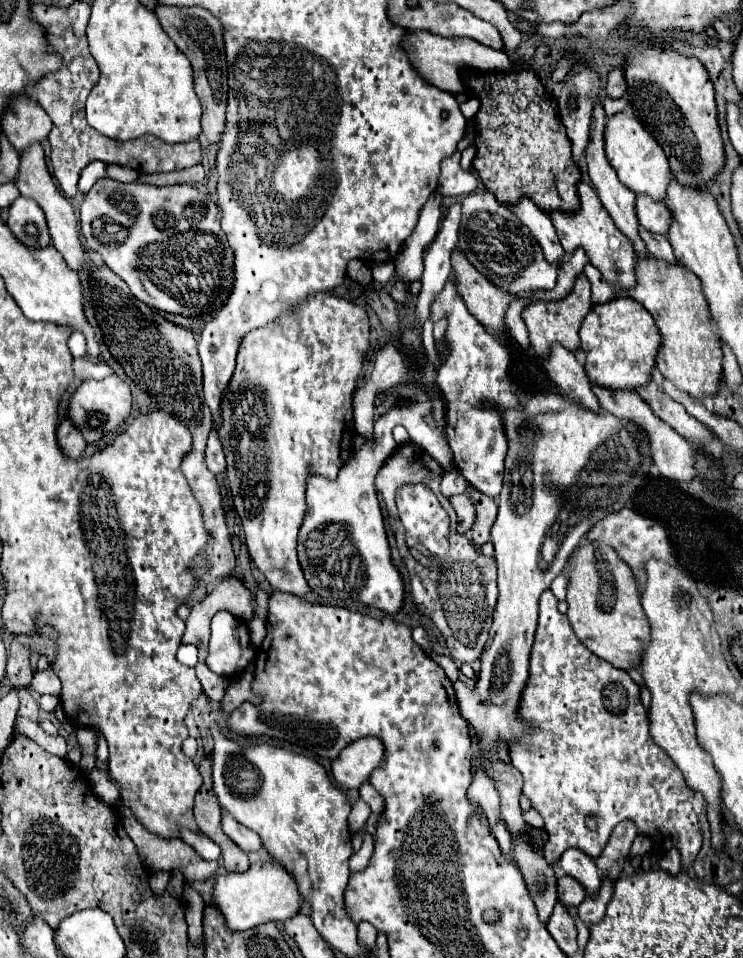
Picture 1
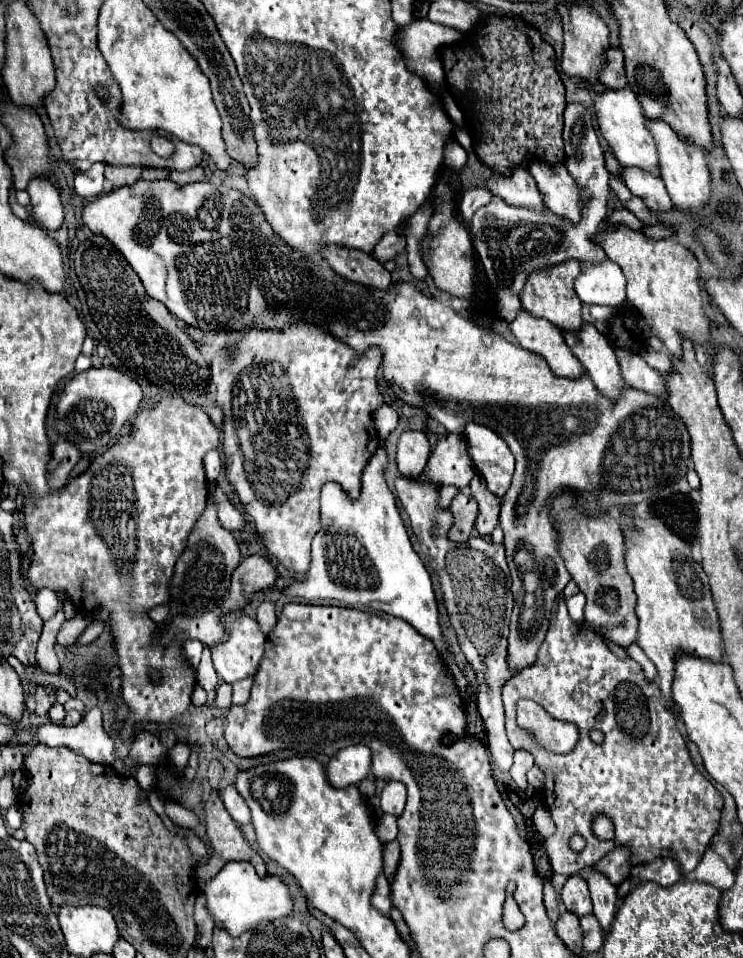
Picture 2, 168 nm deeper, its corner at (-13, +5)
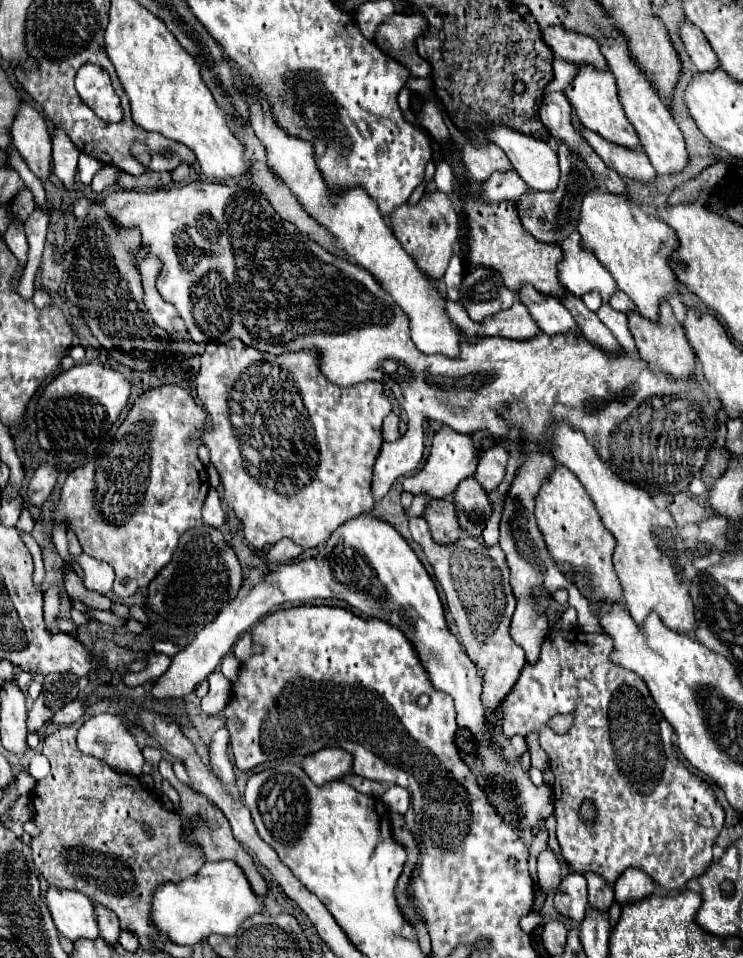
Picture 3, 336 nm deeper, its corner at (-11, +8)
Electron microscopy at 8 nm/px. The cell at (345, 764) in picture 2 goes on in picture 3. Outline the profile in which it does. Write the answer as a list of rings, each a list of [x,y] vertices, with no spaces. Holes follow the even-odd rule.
[[[326,748],[326,750],[318,750],[312,756],[306,756],[302,768],[314,780],[314,784],[322,786],[326,782],[334,782],[350,774],[352,760],[354,760],[352,754],[342,748]]]

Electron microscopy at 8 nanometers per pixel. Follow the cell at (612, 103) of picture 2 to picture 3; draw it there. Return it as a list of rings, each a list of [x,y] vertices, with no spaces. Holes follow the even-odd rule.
[[[580,66],[574,82],[566,88],[566,96],[572,104],[572,108],[576,110],[580,122],[588,130],[596,132],[598,136],[602,136],[604,140],[608,140],[612,144],[618,144],[618,146],[624,146],[624,148],[630,148],[630,150],[634,150],[634,148],[640,150],[638,134],[636,134],[634,126],[630,124],[630,120],[624,114],[622,102],[618,100],[616,80],[610,72],[600,72],[600,70],[594,70],[590,66]]]

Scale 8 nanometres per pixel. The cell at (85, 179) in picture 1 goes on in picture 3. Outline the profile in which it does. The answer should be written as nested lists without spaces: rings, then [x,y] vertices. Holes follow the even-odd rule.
[[[80,154],[80,160],[78,160],[78,174],[80,174],[80,182],[82,184],[90,184],[94,174],[102,168],[102,162],[94,160],[92,156],[86,156],[86,154]]]

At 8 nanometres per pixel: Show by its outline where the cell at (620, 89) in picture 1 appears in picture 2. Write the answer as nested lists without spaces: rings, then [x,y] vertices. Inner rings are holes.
[[[610,47],[604,53],[604,67],[600,69],[600,83],[610,89],[620,89],[626,85],[626,73],[624,73],[624,57],[622,51],[616,47]]]

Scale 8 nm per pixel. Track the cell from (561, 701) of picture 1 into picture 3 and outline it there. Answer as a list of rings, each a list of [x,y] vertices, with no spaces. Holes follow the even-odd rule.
[[[560,612],[542,644],[540,658],[534,664],[524,664],[514,690],[502,702],[502,730],[508,738],[516,734],[526,738],[536,732],[542,750],[550,758],[548,762],[554,774],[556,840],[562,848],[562,856],[576,872],[592,870],[608,882],[616,882],[626,868],[634,866],[664,888],[684,888],[690,878],[700,876],[712,864],[712,846],[724,826],[724,810],[710,784],[680,762],[674,746],[674,730],[656,708],[644,680],[632,670],[612,662],[612,638],[586,634],[580,628],[560,630],[558,624]],[[568,712],[576,712],[574,726],[566,734],[556,734],[548,726],[550,718]],[[586,798],[594,802],[598,812],[594,824],[584,824],[580,818],[580,804]]]

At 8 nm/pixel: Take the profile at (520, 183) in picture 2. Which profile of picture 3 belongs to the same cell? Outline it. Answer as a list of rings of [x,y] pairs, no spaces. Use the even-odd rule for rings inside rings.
[[[464,144],[462,160],[476,184],[484,184],[494,172],[514,172],[508,156],[496,144]]]

